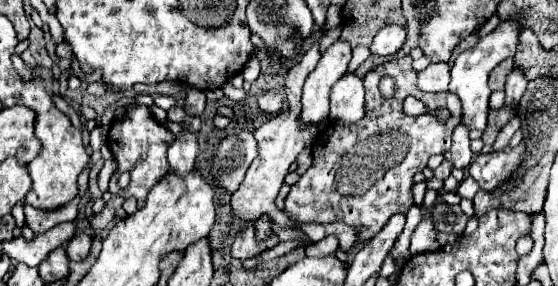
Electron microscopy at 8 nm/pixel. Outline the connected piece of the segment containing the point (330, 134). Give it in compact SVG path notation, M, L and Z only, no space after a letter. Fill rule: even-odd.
M404 56L400 60L392 60L388 64L380 64L378 68L370 70L364 78L366 88L366 116L350 126L344 124L328 124L326 130L320 130L318 138L312 144L312 166L302 174L302 178L290 186L288 196L284 198L284 212L290 216L296 224L326 224L326 222L346 222L356 230L358 244L372 240L394 214L406 214L410 210L412 202L412 186L414 186L414 174L422 172L428 164L428 158L432 154L444 154L450 150L450 136L452 130L460 124L460 100L450 92L436 92L426 94L416 88L418 72L412 68L412 58ZM390 74L396 80L396 94L392 98L382 98L378 92L378 80L380 76ZM406 96L416 96L424 102L426 112L422 116L406 116L402 112L402 102ZM438 108L448 108L450 118L448 122L440 122L434 112Z

